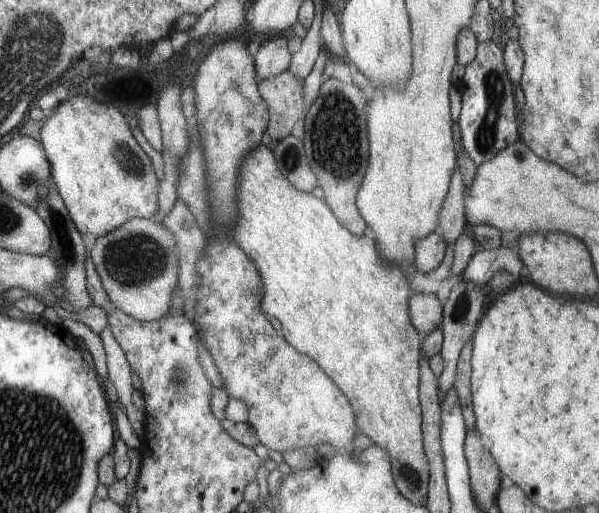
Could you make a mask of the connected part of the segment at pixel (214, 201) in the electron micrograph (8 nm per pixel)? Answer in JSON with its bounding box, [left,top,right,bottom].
[190,34,358,453]

